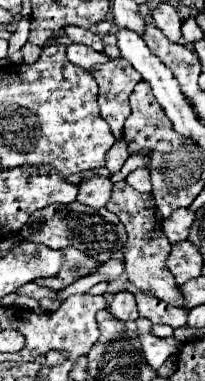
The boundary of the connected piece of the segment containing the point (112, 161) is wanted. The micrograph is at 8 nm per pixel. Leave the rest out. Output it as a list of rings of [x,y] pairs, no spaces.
[[[125,138],[115,140],[115,144],[111,146],[111,150],[109,150],[107,156],[105,156],[105,168],[107,168],[111,174],[119,172],[121,166],[123,166],[123,162],[127,160],[127,156],[129,156],[129,144],[127,144],[127,140],[125,140]]]

